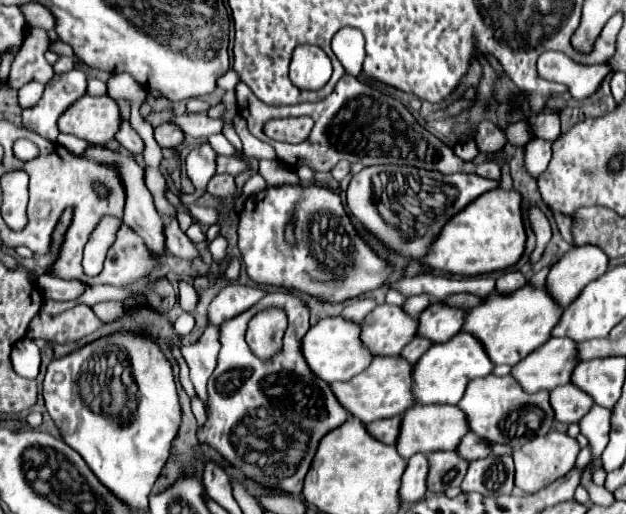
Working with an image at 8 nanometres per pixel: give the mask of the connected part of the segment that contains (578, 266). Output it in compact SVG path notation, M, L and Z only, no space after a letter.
M573 246L551 266L545 288L561 308L567 308L589 282L605 272L607 256L597 246Z

